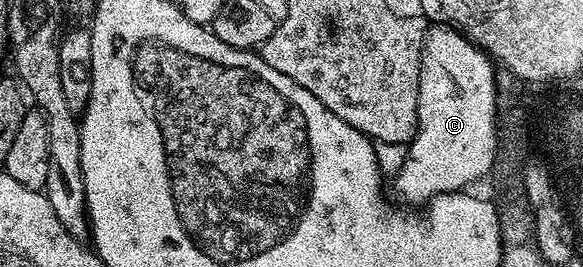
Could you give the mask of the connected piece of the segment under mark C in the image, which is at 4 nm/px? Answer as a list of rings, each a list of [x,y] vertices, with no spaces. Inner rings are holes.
[[[432,23],[424,30],[418,123],[408,146],[408,158],[394,174],[396,193],[408,207],[424,207],[440,193],[454,193],[492,172],[496,151],[497,66],[459,28]]]

